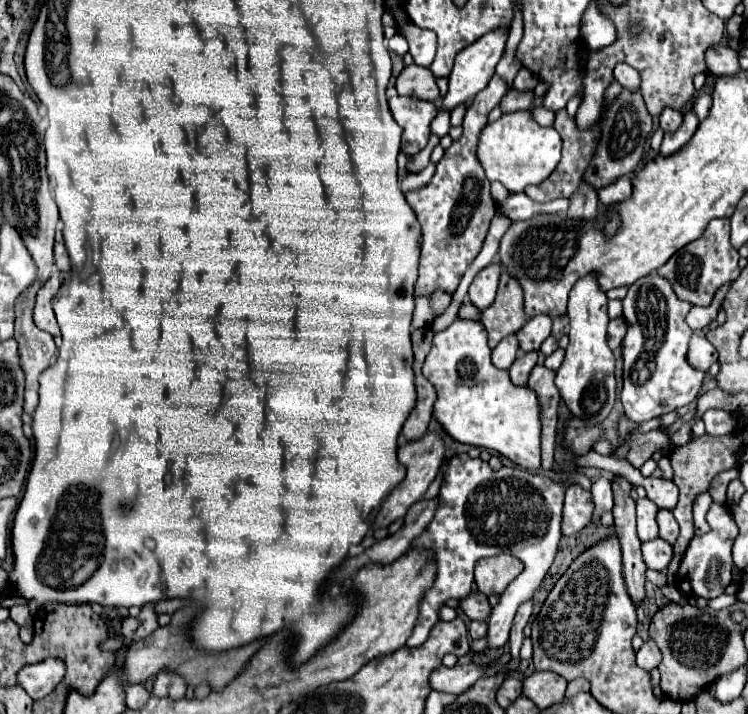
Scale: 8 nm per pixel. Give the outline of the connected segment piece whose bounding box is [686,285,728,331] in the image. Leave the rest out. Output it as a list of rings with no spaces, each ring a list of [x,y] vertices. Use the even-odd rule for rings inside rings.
[[[728,285],[722,287],[722,291],[716,295],[716,299],[714,299],[714,303],[710,307],[692,307],[692,311],[686,317],[686,323],[690,325],[692,331],[702,331],[716,319],[716,309],[720,307],[720,303],[724,299],[726,289],[728,289]]]

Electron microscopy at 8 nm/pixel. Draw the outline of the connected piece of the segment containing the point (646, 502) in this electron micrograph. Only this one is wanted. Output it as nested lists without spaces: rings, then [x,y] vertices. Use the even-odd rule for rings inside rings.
[[[638,499],[636,513],[638,513],[638,537],[640,537],[640,541],[652,541],[654,537],[658,537],[658,525],[656,525],[658,507],[654,507],[654,503],[650,503],[650,499]]]

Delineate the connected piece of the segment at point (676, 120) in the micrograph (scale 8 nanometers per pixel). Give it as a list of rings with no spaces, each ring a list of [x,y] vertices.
[[[666,107],[662,111],[662,115],[660,115],[660,127],[666,133],[676,131],[680,127],[680,123],[682,123],[682,111],[676,111],[676,109],[670,109],[670,107]]]

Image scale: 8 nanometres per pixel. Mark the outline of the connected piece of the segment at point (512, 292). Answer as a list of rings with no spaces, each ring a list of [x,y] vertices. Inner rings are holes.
[[[506,271],[500,277],[496,301],[482,311],[480,321],[488,331],[488,345],[492,349],[506,335],[518,333],[526,323],[526,317],[522,315],[522,287],[518,287],[518,283],[514,283]]]

